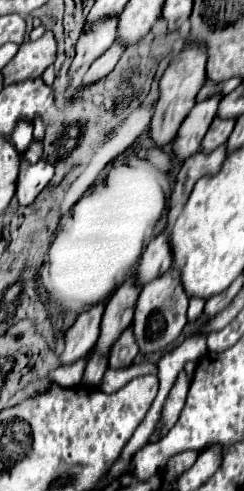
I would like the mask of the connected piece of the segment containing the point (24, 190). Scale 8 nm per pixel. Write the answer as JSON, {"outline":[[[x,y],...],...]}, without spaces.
{"outline":[[[44,160],[22,170],[16,182],[16,198],[20,206],[30,206],[36,200],[36,196],[44,190],[44,186],[52,180],[52,176],[54,176],[54,166]]]}

